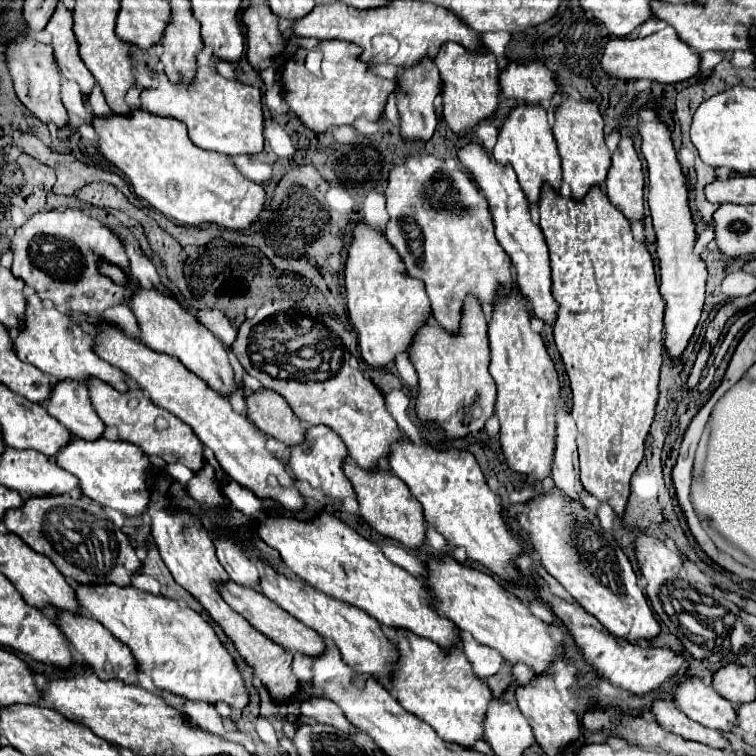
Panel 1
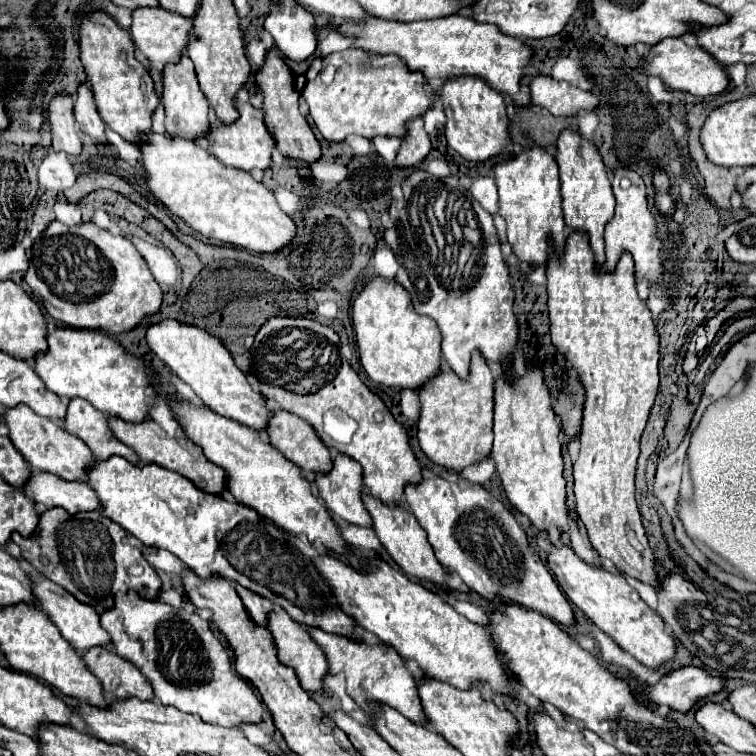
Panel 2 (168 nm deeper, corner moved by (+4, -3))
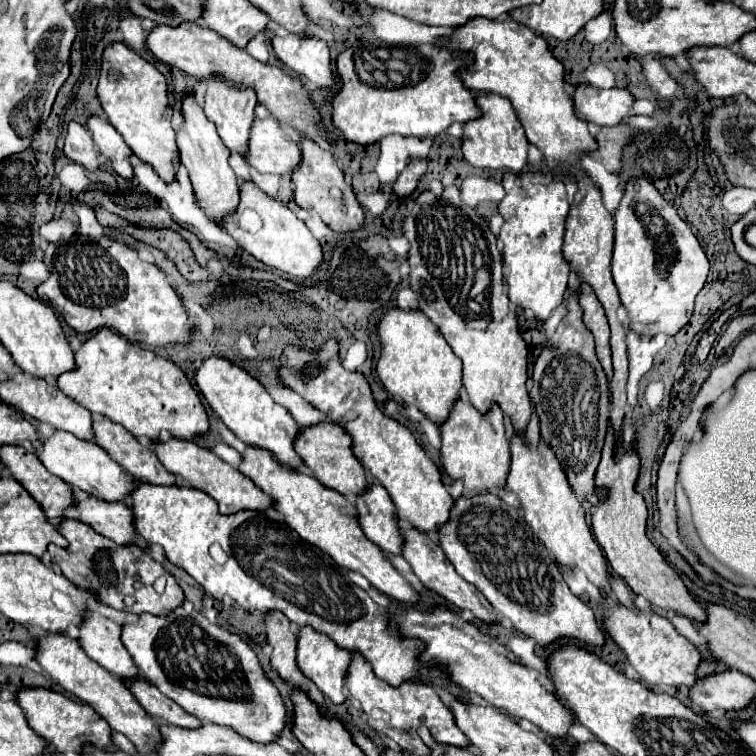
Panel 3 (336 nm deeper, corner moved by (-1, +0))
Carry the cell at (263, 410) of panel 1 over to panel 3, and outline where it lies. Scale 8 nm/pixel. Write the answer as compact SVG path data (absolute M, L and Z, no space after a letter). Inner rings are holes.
M316 423L304 427L294 439L294 449L302 457L310 473L326 487L332 487L342 495L356 495L360 493L360 489L364 489L366 471L350 451L350 437L336 423Z

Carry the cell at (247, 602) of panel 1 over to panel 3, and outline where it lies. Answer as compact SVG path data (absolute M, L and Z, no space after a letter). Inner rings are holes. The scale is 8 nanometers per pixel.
M300 627L298 629L298 641L296 641L296 663L298 669L328 697L332 703L344 703L346 695L342 695L344 689L344 673L350 661L350 653L338 645L330 637L324 637L322 633L316 633L312 627Z

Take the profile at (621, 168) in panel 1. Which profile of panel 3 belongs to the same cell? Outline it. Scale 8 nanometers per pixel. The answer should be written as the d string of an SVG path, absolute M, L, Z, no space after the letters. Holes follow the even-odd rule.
M630 179L624 197L614 213L616 241L612 257L612 277L620 301L628 311L630 329L640 335L678 333L692 315L694 297L704 287L708 259L672 205L646 179Z

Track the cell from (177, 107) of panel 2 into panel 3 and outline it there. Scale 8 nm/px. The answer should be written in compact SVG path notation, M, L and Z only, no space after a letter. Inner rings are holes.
M192 93L184 95L182 117L184 117L184 123L176 131L176 145L180 151L182 165L190 173L190 181L192 181L198 205L204 209L208 219L212 219L214 223L220 223L224 213L232 213L232 209L236 209L236 205L238 205L240 185L236 185L238 179L228 165L230 149L224 145L224 141L216 133L216 125L204 115L202 103L196 99L196 95L192 95Z

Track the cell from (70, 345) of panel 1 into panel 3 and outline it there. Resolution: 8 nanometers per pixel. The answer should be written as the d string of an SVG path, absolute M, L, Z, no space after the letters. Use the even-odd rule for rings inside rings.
M108 327L94 331L74 353L76 367L58 375L56 385L92 413L124 425L136 437L160 439L166 431L180 439L208 431L208 417L188 377L172 361L130 343Z

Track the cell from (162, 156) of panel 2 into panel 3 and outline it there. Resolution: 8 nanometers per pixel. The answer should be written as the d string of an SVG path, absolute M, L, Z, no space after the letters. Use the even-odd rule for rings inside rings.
M244 181L240 185L238 207L224 217L222 229L236 239L236 243L262 261L268 267L276 267L294 277L310 277L322 263L322 249L310 229L300 221L286 203L276 201L264 193L254 181Z

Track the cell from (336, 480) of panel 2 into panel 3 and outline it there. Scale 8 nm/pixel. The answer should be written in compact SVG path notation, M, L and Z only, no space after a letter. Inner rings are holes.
M368 483L362 493L356 495L358 525L368 539L390 553L400 553L402 537L398 533L398 519L394 505L386 489L378 483Z

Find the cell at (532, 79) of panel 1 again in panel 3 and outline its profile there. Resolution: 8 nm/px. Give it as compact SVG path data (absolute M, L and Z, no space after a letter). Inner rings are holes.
M576 85L574 87L574 109L580 119L594 125L618 125L626 115L632 115L634 97L626 89L594 89L590 85Z

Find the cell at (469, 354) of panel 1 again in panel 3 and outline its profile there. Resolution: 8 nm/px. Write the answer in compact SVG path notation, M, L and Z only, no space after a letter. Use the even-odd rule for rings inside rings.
M464 399L454 401L448 419L440 425L440 437L440 459L444 471L452 479L462 479L464 487L474 493L484 493L492 487L504 487L510 465L510 445L506 445L504 413L498 403L492 403L492 409L482 413Z

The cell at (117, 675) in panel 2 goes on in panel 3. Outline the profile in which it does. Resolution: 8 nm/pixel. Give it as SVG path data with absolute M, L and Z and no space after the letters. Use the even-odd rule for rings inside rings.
M132 679L126 681L130 693L136 697L136 701L152 715L162 719L164 723L170 725L180 725L180 727L196 727L200 725L200 721L188 713L184 713L184 709L180 709L172 699L164 697L156 687L152 687L146 679Z

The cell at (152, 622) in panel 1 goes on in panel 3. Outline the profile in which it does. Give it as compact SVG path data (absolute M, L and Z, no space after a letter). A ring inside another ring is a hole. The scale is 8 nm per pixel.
M180 605L168 617L142 613L138 623L122 625L122 643L128 649L134 665L140 669L142 677L148 679L154 687L158 687L160 693L174 699L186 713L198 717L200 721L212 721L216 725L236 729L238 735L264 743L274 741L274 737L278 737L278 733L282 731L286 709L278 689L266 679L256 653L236 633L214 625L200 611L186 611Z

